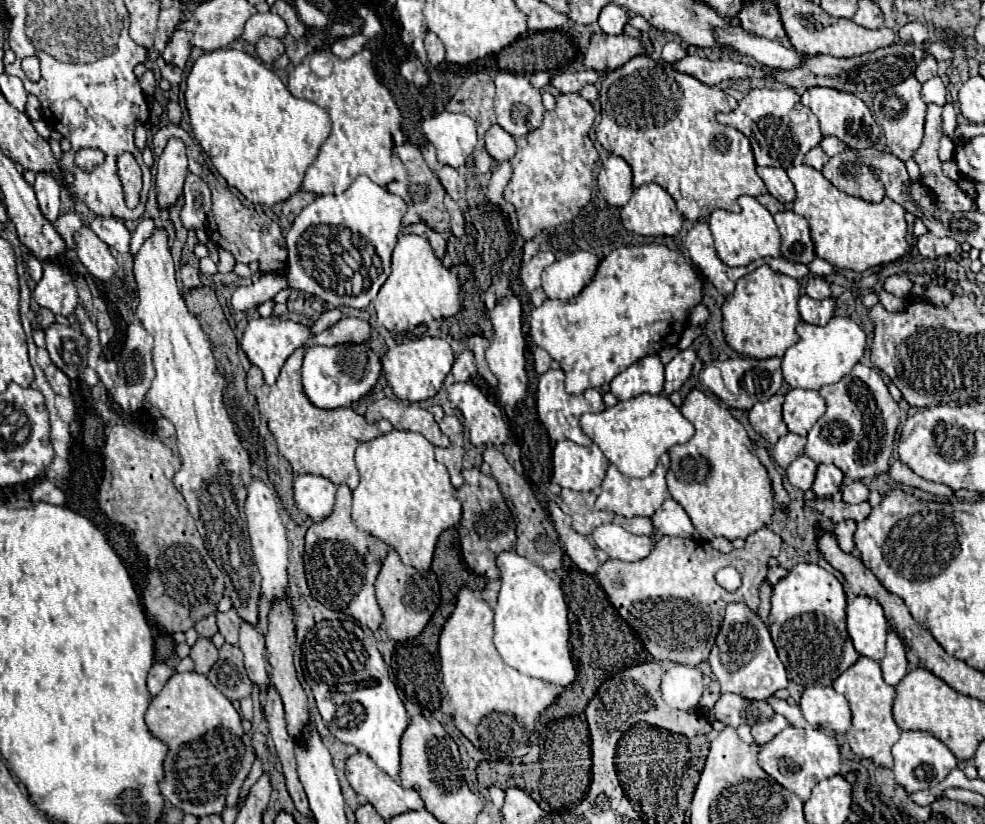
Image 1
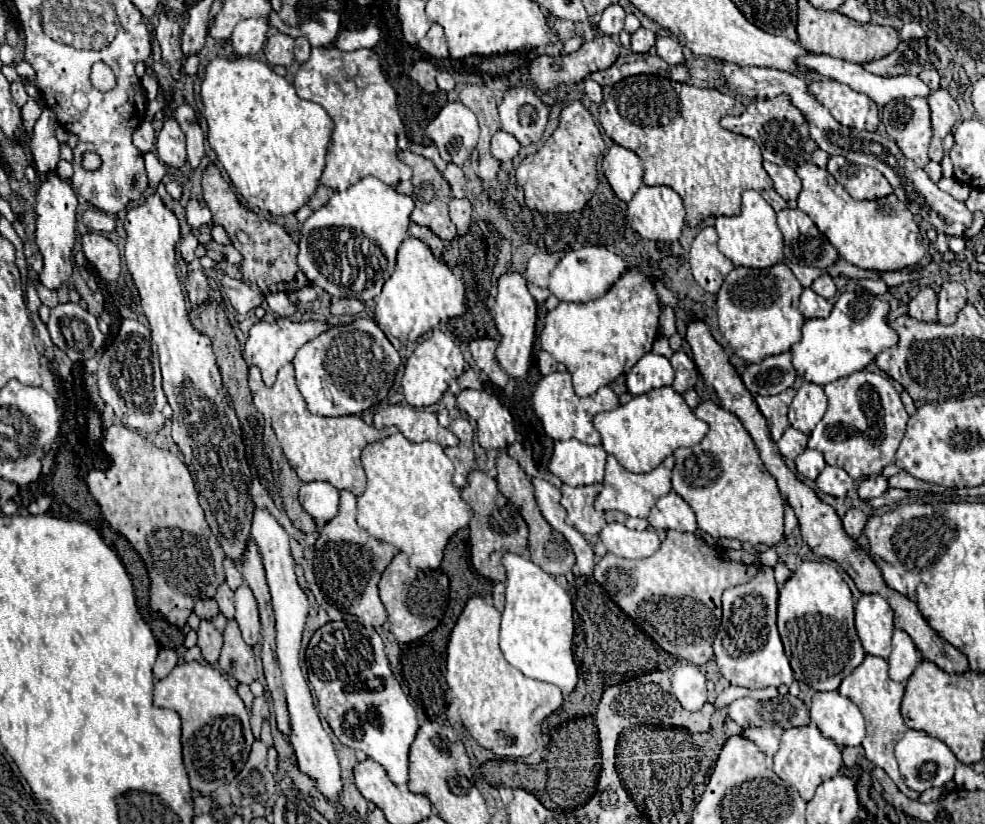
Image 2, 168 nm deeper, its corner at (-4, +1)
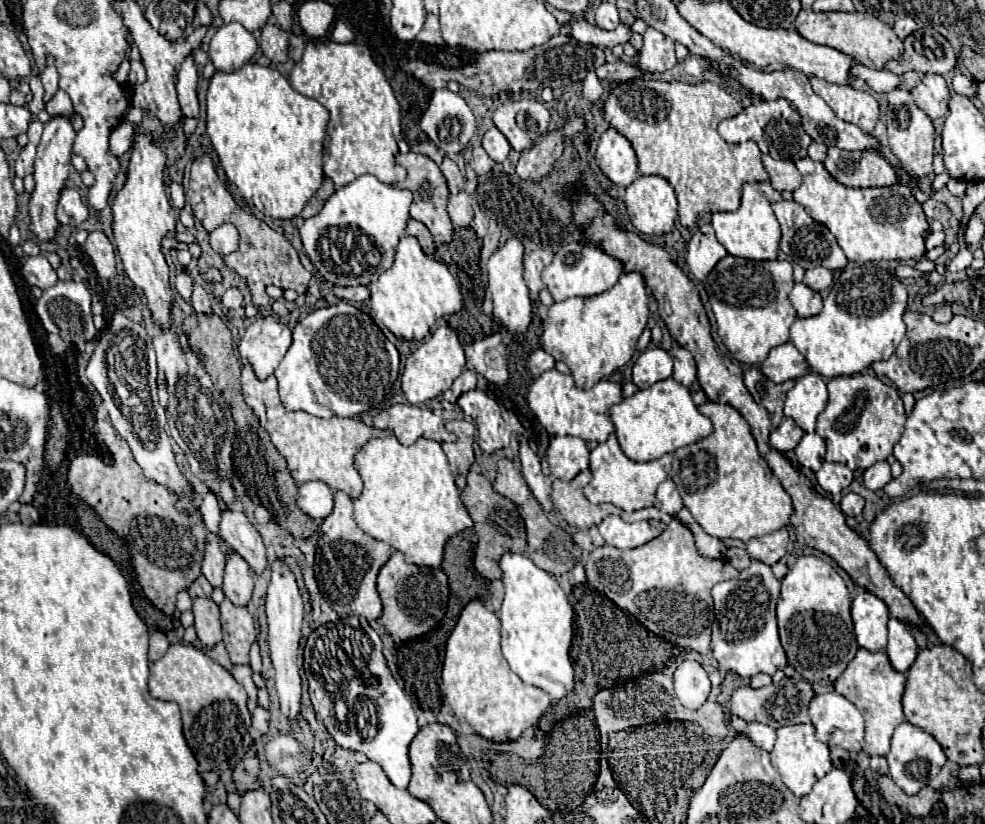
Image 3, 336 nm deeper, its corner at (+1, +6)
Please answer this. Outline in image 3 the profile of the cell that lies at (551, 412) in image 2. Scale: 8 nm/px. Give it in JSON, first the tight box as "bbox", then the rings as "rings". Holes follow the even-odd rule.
{"bbox":[528,370,622,442],"rings":[[[558,370],[544,372],[538,380],[534,380],[528,392],[528,406],[550,436],[578,436],[586,442],[606,442],[606,438],[614,432],[614,426],[608,418],[608,408],[620,400],[622,390],[616,382],[600,380],[594,388],[580,390],[574,386],[570,374],[560,374]]]}

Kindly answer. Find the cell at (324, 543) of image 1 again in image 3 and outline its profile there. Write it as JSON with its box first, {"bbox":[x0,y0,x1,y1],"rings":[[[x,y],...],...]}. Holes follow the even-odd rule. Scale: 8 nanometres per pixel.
{"bbox":[314,492,392,622],"rings":[[[346,492],[334,494],[334,510],[322,522],[320,530],[322,534],[318,538],[314,572],[322,596],[340,616],[354,612],[358,616],[364,616],[368,622],[376,620],[382,614],[382,602],[376,592],[376,576],[390,558],[392,546],[364,534],[356,526],[352,518],[352,498]]]}

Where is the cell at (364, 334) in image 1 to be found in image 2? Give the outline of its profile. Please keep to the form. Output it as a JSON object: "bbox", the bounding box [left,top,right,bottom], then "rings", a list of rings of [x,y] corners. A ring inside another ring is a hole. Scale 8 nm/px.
{"bbox":[243,319,331,387],"rings":[[[261,319],[257,321],[251,331],[249,331],[249,337],[247,337],[247,343],[243,347],[243,359],[247,363],[253,363],[261,369],[261,375],[263,375],[263,383],[267,387],[271,387],[275,383],[275,377],[277,377],[277,371],[291,363],[297,349],[303,347],[307,341],[311,341],[313,337],[317,337],[319,333],[327,331],[331,325],[327,323],[319,323],[319,321],[305,321],[305,323],[295,323],[295,321],[289,321],[289,319]]]}

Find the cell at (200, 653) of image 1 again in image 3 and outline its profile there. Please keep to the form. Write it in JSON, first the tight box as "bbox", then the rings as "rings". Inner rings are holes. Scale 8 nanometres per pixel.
{"bbox":[192,598,222,648],"rings":[[[196,598],[192,612],[194,612],[194,618],[196,618],[194,628],[196,628],[200,644],[206,646],[206,648],[216,646],[222,640],[218,606],[208,598]]]}

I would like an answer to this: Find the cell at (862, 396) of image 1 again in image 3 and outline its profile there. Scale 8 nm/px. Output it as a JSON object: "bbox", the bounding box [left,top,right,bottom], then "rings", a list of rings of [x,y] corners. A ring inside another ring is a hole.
{"bbox":[816,374,904,470],"rings":[[[854,374],[854,376],[838,376],[828,380],[828,404],[824,412],[818,416],[816,434],[826,442],[826,460],[846,464],[850,470],[866,470],[880,460],[886,460],[892,454],[892,446],[904,434],[904,406],[900,394],[894,386],[884,384],[878,376],[870,374]]]}

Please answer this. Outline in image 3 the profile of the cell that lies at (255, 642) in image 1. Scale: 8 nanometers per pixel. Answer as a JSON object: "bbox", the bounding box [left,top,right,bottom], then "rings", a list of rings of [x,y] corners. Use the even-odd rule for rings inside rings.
{"bbox":[222,552,254,606],"rings":[[[236,552],[226,560],[226,574],[224,574],[222,590],[234,606],[246,606],[252,598],[252,590],[254,590],[252,570]]]}

